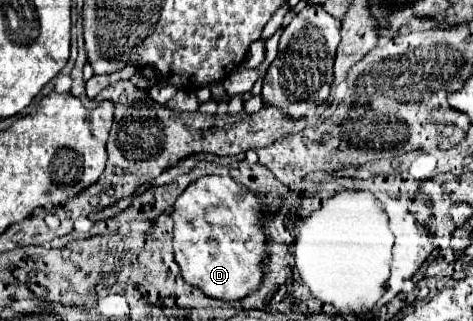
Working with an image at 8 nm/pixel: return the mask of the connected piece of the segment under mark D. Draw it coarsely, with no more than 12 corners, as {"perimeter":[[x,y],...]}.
{"perimeter":[[231,177],[173,203],[183,279],[239,301],[265,277],[265,213]]}

